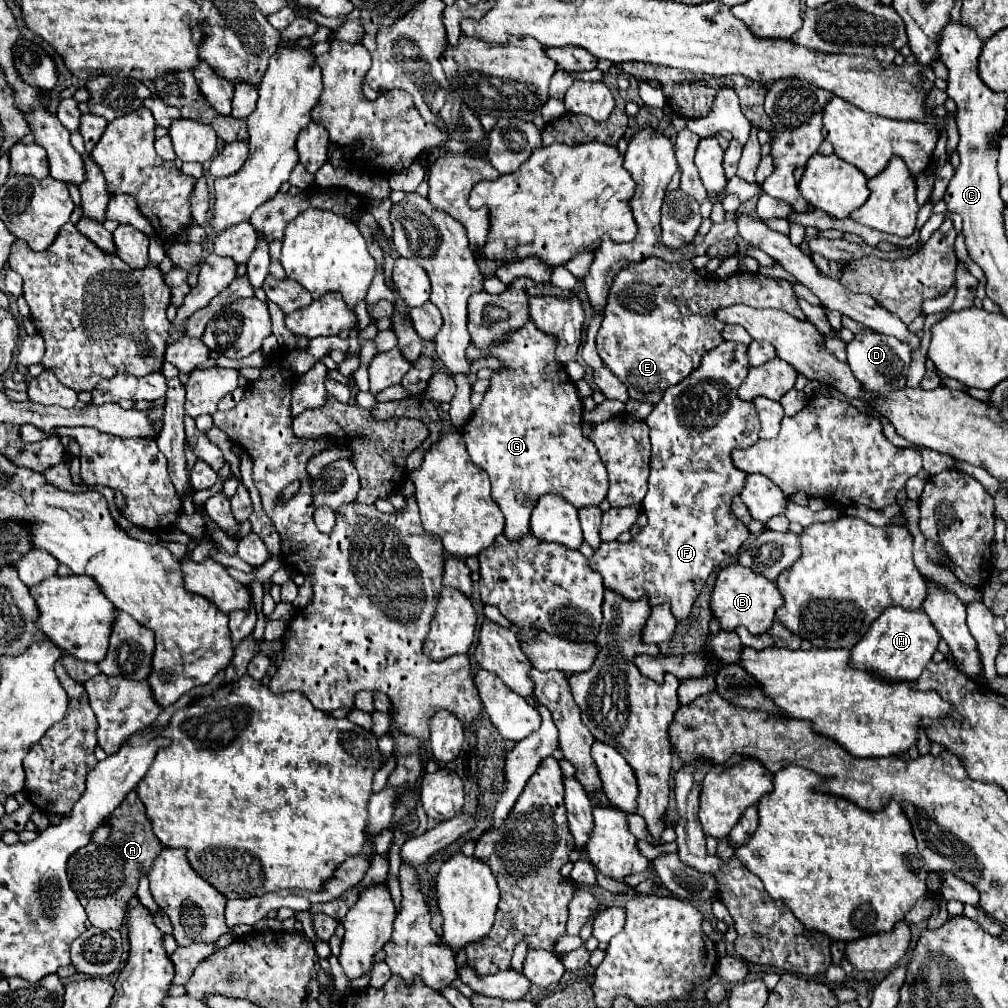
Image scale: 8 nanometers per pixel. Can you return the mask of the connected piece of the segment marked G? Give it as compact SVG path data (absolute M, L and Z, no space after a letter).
M532 321L510 333L508 341L502 345L492 347L490 353L502 359L504 367L496 369L492 375L492 385L486 391L480 407L472 413L470 421L462 429L470 459L490 475L492 499L500 505L506 517L504 535L510 539L530 533L530 511L544 493L558 493L576 509L598 505L608 493L608 475L598 449L582 435L582 401L574 383L568 381L566 371L556 361L554 351L556 339L536 329Z

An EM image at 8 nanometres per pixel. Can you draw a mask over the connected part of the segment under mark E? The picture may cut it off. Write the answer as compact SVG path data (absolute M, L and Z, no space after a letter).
M658 257L632 263L614 277L604 319L596 335L598 355L628 387L630 399L656 405L666 387L688 377L698 369L702 355L724 341L720 335L724 323L716 319L714 311L736 303L758 309L776 307L798 319L806 319L792 285L784 279L746 271L738 271L726 279L706 279L696 273L690 261L666 263Z

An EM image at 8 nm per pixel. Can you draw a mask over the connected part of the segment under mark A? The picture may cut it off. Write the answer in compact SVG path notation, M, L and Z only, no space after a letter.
M136 791L124 799L122 807L114 811L110 821L110 835L104 843L90 843L76 851L68 861L68 879L88 913L88 921L102 931L120 929L124 925L126 907L128 901L136 897L140 877L150 873L154 859L162 851L162 845L152 833L144 805L140 803Z

